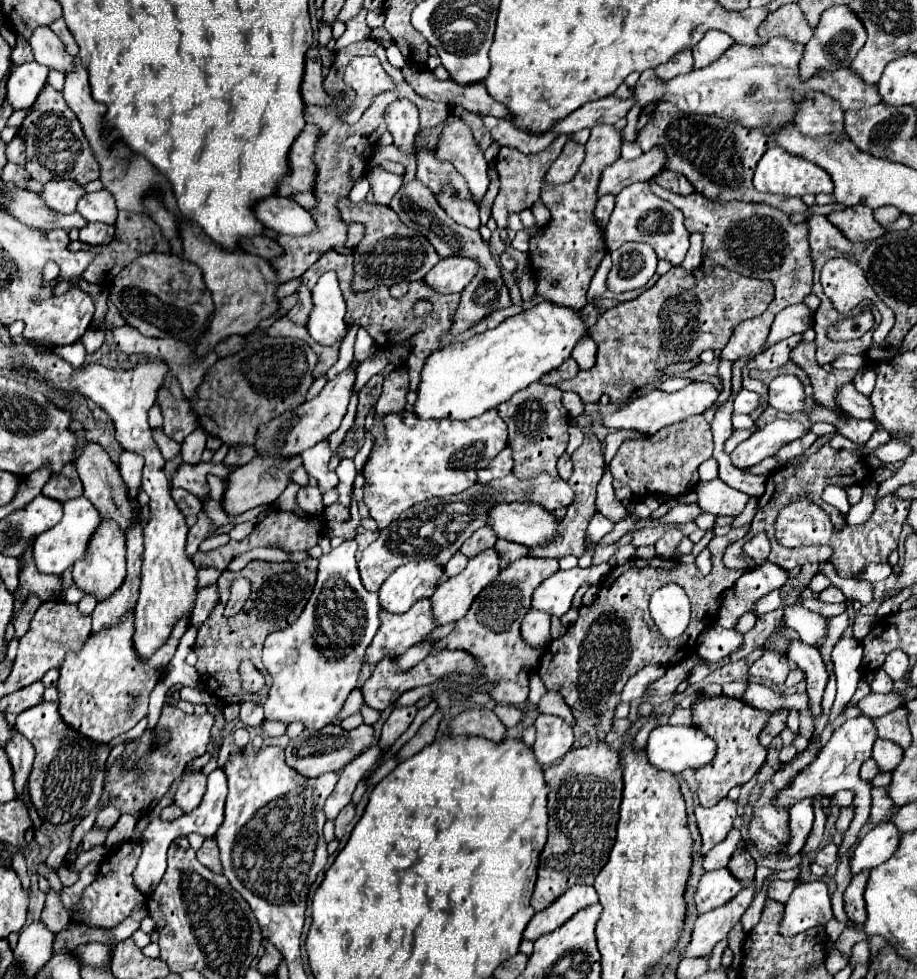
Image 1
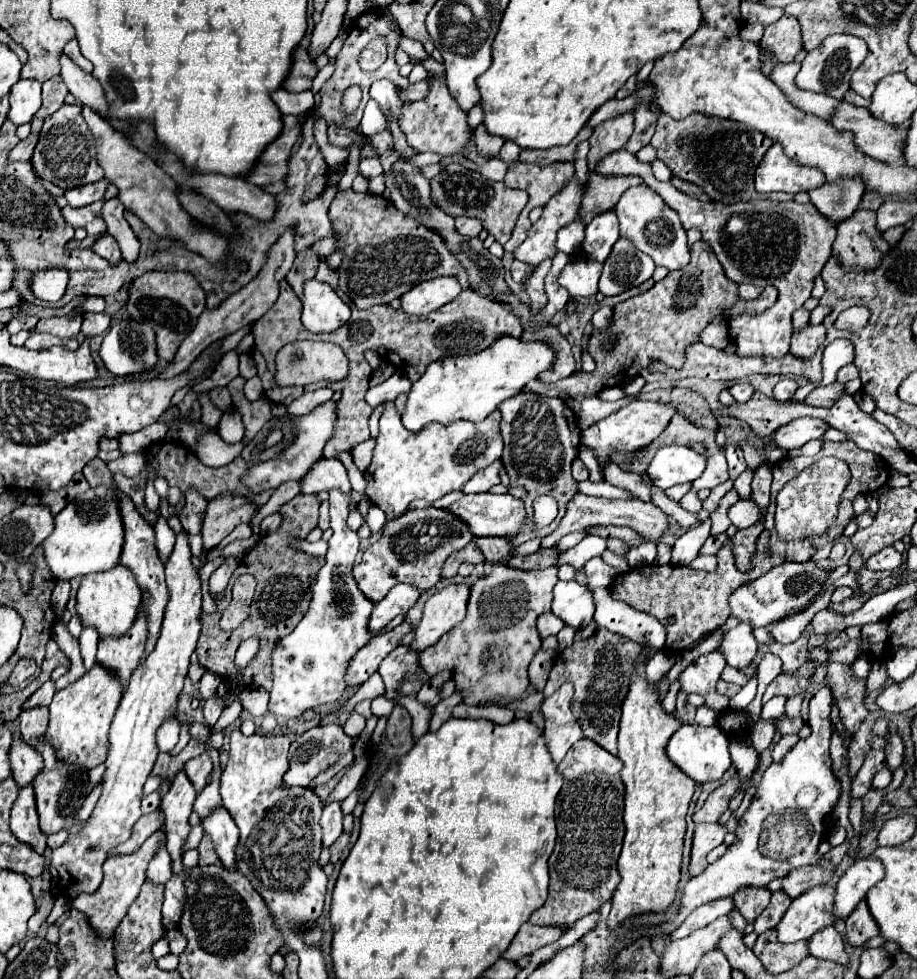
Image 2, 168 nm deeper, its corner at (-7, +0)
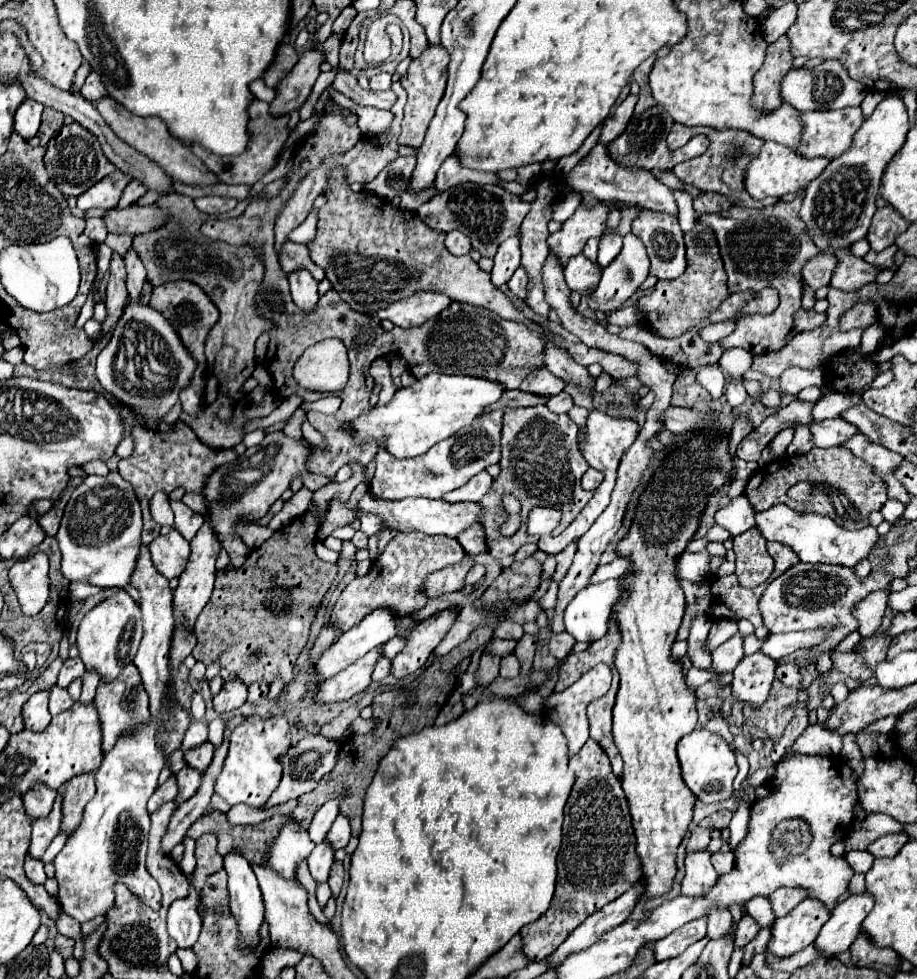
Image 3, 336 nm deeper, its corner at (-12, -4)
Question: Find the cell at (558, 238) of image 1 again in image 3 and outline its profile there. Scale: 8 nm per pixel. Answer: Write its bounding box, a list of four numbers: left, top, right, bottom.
[600,94,636,146]

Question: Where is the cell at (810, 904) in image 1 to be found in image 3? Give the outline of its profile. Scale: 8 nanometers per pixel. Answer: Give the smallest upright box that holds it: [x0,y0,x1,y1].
[766,900,828,958]

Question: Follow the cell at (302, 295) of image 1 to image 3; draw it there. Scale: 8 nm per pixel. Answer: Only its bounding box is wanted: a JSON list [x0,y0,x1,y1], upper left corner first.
[278,242,322,272]

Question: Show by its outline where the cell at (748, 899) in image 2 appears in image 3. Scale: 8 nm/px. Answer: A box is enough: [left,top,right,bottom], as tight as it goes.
[734,914,760,948]

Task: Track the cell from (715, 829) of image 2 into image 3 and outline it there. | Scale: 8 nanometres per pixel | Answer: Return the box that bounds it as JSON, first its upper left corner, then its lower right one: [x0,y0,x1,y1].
[680,850,718,896]

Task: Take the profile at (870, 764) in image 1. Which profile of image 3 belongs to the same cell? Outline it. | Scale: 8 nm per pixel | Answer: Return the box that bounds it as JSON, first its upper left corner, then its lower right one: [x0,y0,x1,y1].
[770,888,804,918]

